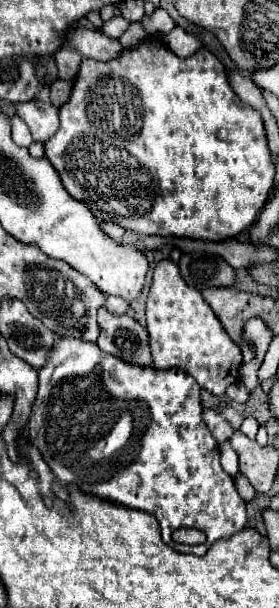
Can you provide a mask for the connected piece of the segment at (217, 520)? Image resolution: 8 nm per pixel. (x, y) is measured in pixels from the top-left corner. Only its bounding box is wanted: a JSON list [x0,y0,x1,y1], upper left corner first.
[28,337,246,555]

